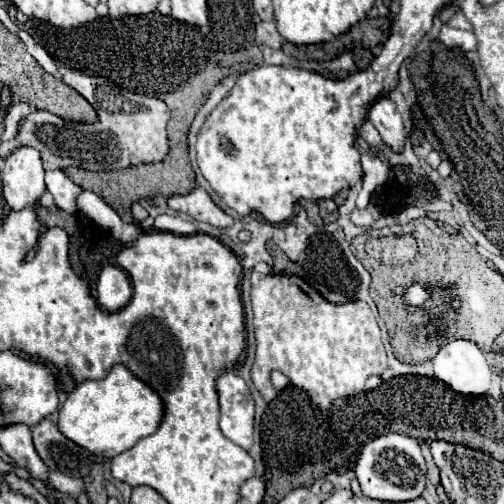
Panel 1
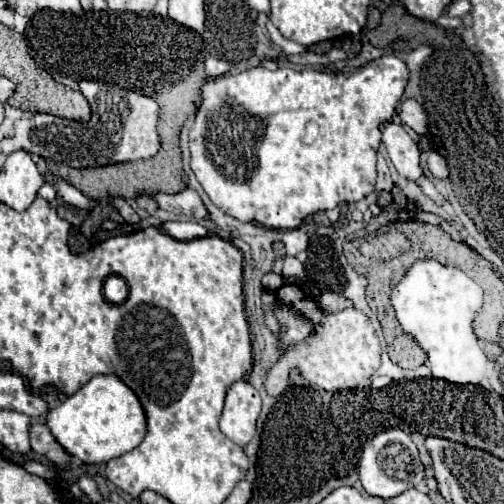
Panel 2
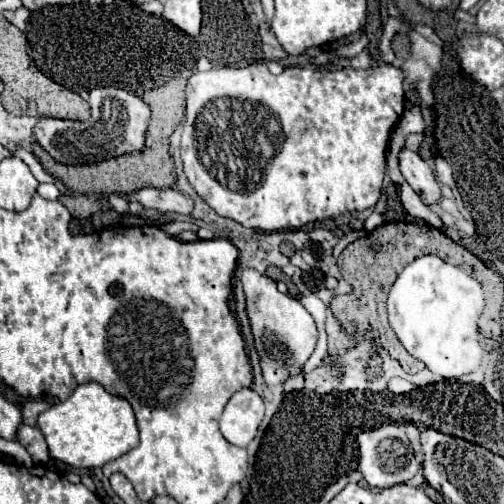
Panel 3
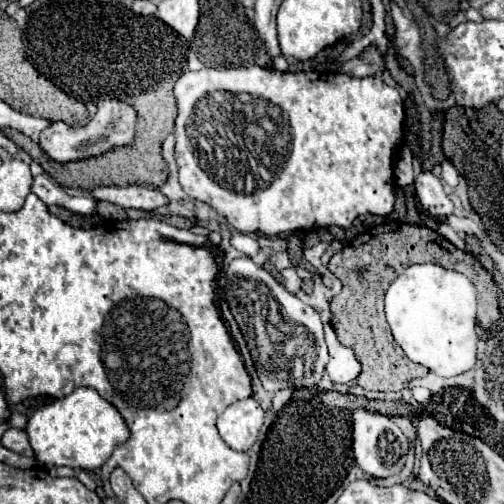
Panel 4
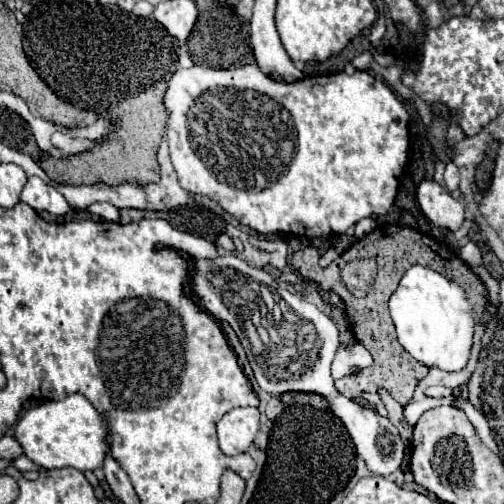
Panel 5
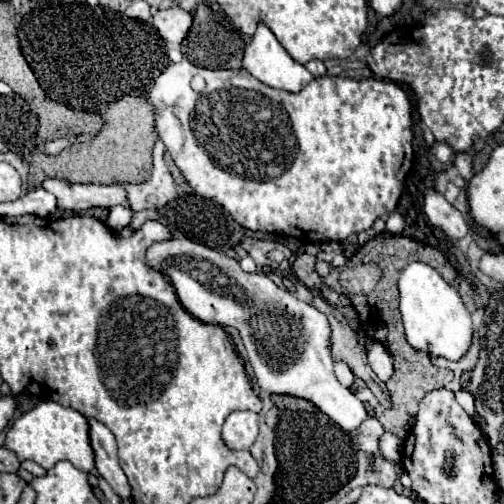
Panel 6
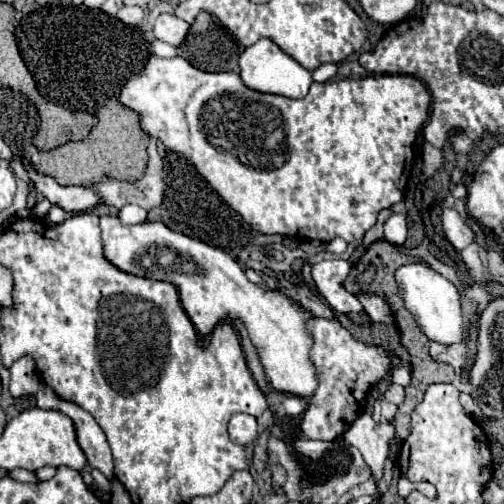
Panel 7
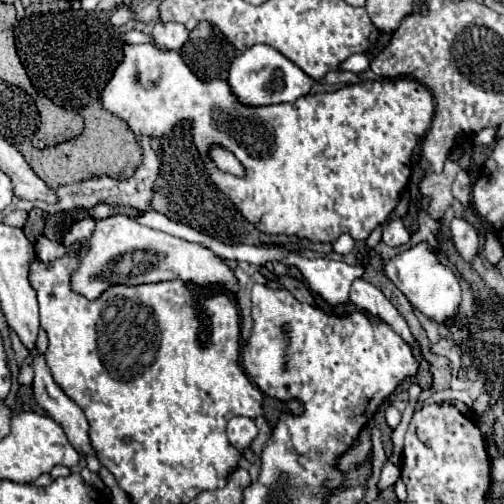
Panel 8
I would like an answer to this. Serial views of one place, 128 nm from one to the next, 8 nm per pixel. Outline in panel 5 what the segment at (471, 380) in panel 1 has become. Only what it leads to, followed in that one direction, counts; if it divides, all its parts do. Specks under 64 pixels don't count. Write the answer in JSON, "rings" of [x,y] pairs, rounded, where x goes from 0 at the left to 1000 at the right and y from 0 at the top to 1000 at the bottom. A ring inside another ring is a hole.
{"rings":[[[825,524],[802,540],[786,579],[778,583],[774,627],[790,659],[790,679],[829,718],[889,738],[909,738],[925,726],[937,690],[940,631],[937,607],[909,563],[885,556],[857,532]]]}

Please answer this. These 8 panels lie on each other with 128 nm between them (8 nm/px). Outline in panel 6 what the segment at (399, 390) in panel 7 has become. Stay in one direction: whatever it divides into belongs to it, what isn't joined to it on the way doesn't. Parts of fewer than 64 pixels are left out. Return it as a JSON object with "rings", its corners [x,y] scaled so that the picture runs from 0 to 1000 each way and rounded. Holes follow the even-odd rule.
{"rings":[[[623,587],[619,607],[627,615],[635,615],[639,623],[647,623],[647,631],[659,647],[655,655],[659,655],[659,706],[663,706],[663,714],[687,718],[694,726],[694,734],[702,738],[702,746],[718,750],[726,758],[726,766],[746,782],[754,802],[774,810],[770,770],[734,730],[734,722],[726,714],[726,702],[722,702],[722,694],[710,679],[710,659],[698,655],[694,643],[687,639],[687,631],[675,623],[675,615],[655,607],[639,587]]]}

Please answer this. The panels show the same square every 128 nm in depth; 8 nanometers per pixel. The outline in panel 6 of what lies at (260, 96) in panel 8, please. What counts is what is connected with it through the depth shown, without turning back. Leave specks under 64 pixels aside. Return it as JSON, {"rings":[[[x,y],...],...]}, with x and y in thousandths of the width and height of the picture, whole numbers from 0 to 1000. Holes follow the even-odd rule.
{"rings":[[[512,48],[500,83],[484,99],[484,135],[528,171],[579,187],[595,183],[623,155],[556,91],[524,48]]]}

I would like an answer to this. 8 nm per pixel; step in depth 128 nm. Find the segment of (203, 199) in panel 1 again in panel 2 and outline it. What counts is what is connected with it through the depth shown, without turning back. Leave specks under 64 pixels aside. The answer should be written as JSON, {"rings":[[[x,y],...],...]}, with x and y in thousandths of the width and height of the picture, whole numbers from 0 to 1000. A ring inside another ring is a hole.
{"rings":[[[369,373],[349,385],[310,381],[310,385],[302,385],[302,393],[329,421],[341,421],[353,429],[373,429],[373,433],[393,433],[393,437],[409,429],[409,413],[405,413],[397,389],[389,385],[389,377],[381,377],[381,373]]]}

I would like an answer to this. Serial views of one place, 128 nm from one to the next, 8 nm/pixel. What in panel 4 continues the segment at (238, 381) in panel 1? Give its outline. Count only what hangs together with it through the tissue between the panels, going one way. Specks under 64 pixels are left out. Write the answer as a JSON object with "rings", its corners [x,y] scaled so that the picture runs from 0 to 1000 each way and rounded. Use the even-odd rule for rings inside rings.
{"rings":[[[504,790],[472,794],[456,802],[433,829],[433,857],[440,873],[472,897],[488,897],[508,877],[508,865],[524,841],[524,813]]]}

